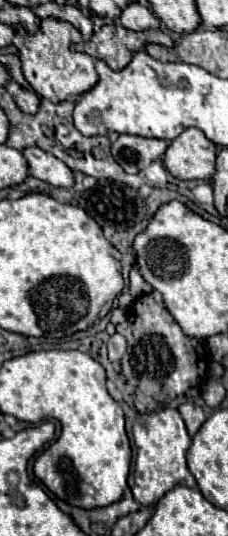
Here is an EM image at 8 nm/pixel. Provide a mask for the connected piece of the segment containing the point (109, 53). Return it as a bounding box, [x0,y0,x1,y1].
[78,23,174,71]

